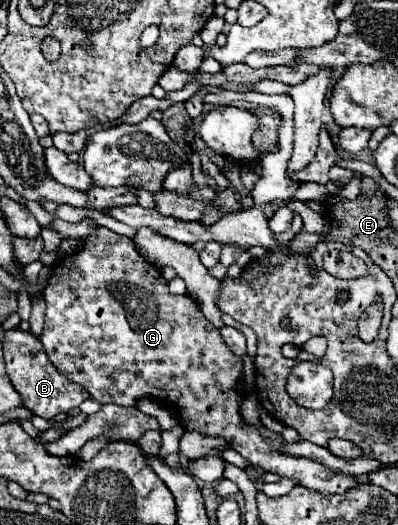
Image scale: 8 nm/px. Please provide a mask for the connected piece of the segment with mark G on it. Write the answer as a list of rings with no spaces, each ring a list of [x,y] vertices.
[[[99,227],[95,235],[85,237],[85,247],[81,247],[81,251],[61,257],[53,265],[53,273],[43,297],[47,303],[47,313],[41,343],[51,363],[69,381],[83,385],[85,391],[89,391],[89,395],[99,403],[131,407],[141,399],[155,399],[161,405],[167,405],[179,417],[185,431],[199,431],[201,435],[227,439],[229,447],[241,453],[253,467],[273,471],[281,477],[295,479],[309,489],[325,493],[341,493],[357,485],[355,477],[351,475],[331,473],[317,461],[283,453],[261,435],[257,425],[253,427],[243,419],[243,397],[239,393],[239,381],[243,377],[241,359],[235,359],[235,355],[227,349],[219,329],[203,317],[197,301],[191,295],[171,295],[167,291],[167,281],[163,279],[161,271],[137,253],[129,237],[117,235],[107,227]]]

